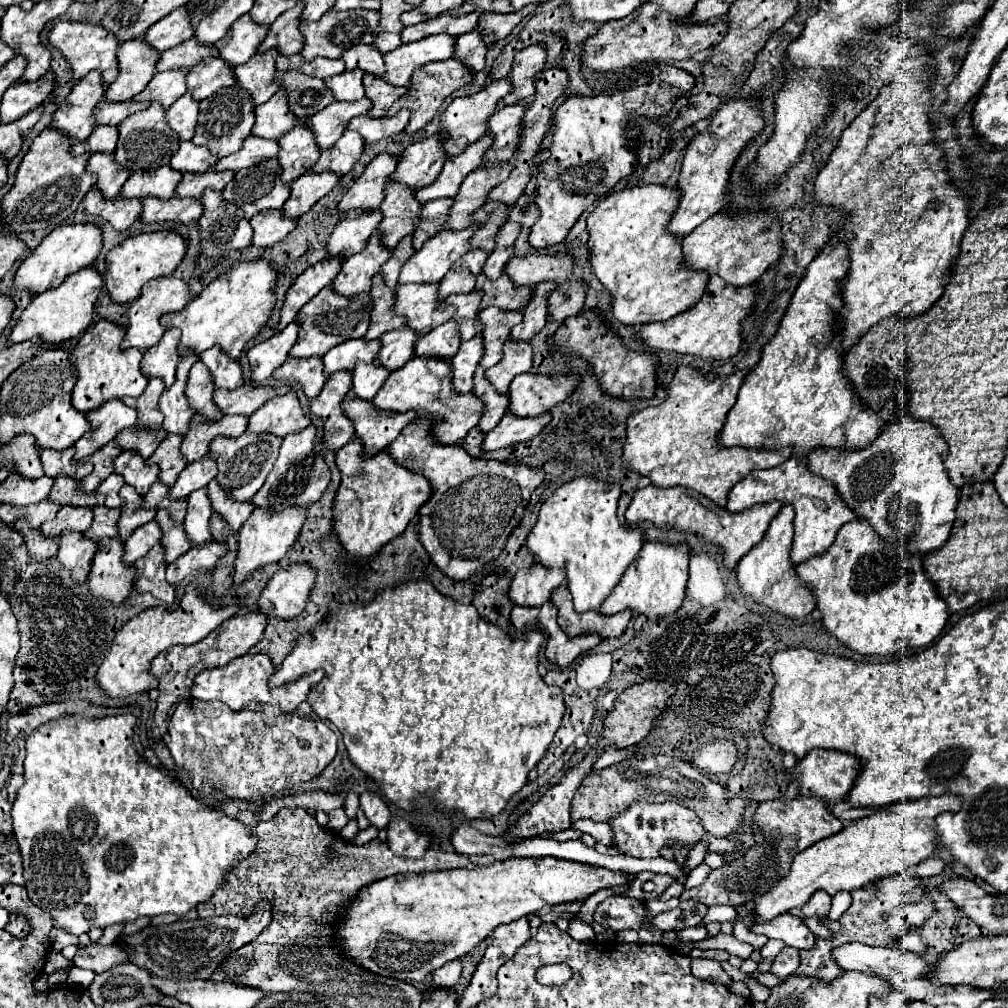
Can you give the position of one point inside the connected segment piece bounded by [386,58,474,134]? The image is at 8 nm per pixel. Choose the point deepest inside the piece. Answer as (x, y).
(434, 83)

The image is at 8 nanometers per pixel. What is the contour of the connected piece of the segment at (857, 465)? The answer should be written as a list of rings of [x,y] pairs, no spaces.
[[[902,416],[898,422],[888,424],[886,430],[866,448],[816,448],[808,454],[810,468],[832,480],[850,508],[858,518],[866,518],[884,540],[908,540],[912,552],[926,556],[932,548],[940,548],[948,540],[952,520],[956,518],[956,504],[960,488],[950,480],[944,466],[944,456],[948,454],[948,444],[934,424],[926,420],[916,420],[912,416]]]

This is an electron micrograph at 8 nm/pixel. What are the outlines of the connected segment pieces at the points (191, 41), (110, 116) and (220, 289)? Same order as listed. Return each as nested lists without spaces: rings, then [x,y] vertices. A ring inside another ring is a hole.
[[[194,36],[184,40],[182,44],[166,50],[162,56],[160,56],[160,62],[158,62],[158,70],[172,70],[172,68],[186,68],[186,70],[192,70],[200,60],[208,58],[208,56],[216,56],[216,48],[212,46],[206,46],[206,44],[200,44]]]
[[[102,100],[96,106],[96,124],[120,124],[124,118],[128,118],[130,114],[138,112],[138,110],[146,110],[150,106],[150,102],[110,102],[110,100]]]
[[[266,258],[236,262],[220,278],[210,282],[194,300],[190,300],[184,310],[164,314],[160,322],[164,328],[174,326],[182,330],[180,352],[184,352],[186,348],[204,352],[212,346],[220,346],[232,358],[238,358],[246,342],[256,338],[258,332],[264,330],[268,324],[268,318],[276,304],[276,296],[274,296],[276,280],[278,280],[278,270]]]

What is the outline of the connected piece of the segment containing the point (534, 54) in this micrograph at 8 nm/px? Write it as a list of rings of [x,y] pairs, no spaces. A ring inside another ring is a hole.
[[[532,44],[532,46],[522,48],[520,52],[516,52],[512,72],[508,76],[514,84],[514,90],[512,90],[512,94],[508,94],[500,102],[500,106],[508,106],[508,104],[516,104],[520,100],[528,100],[536,92],[534,80],[544,70],[544,62],[546,62],[544,44]]]

